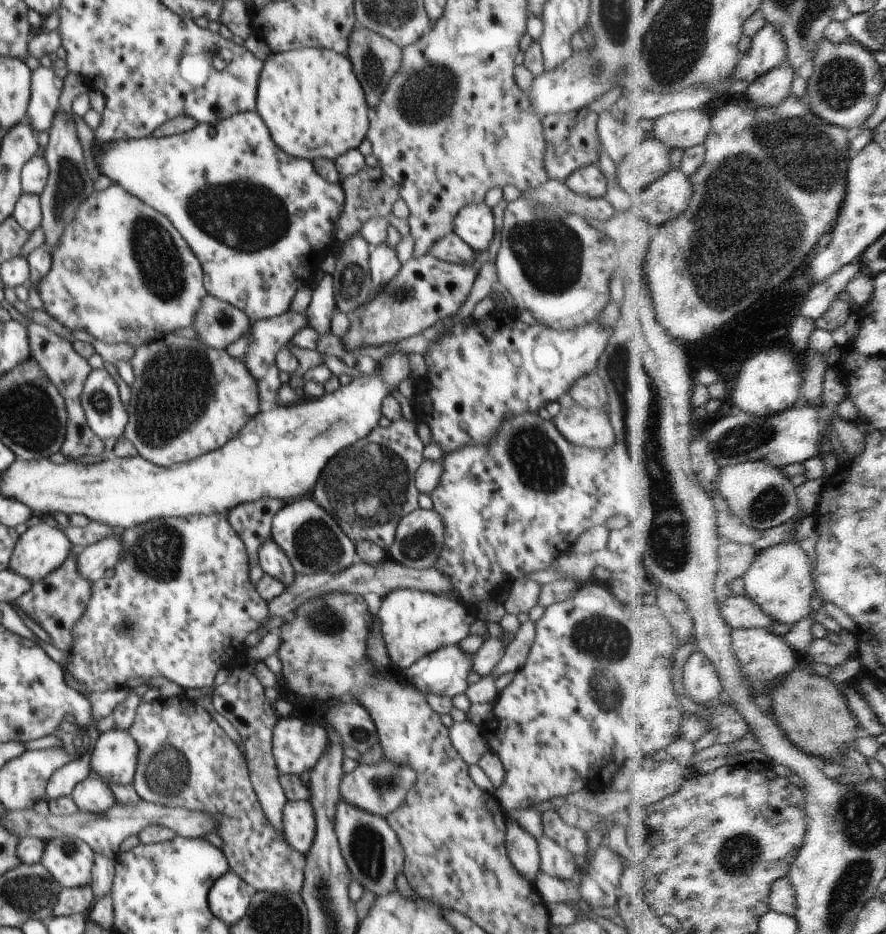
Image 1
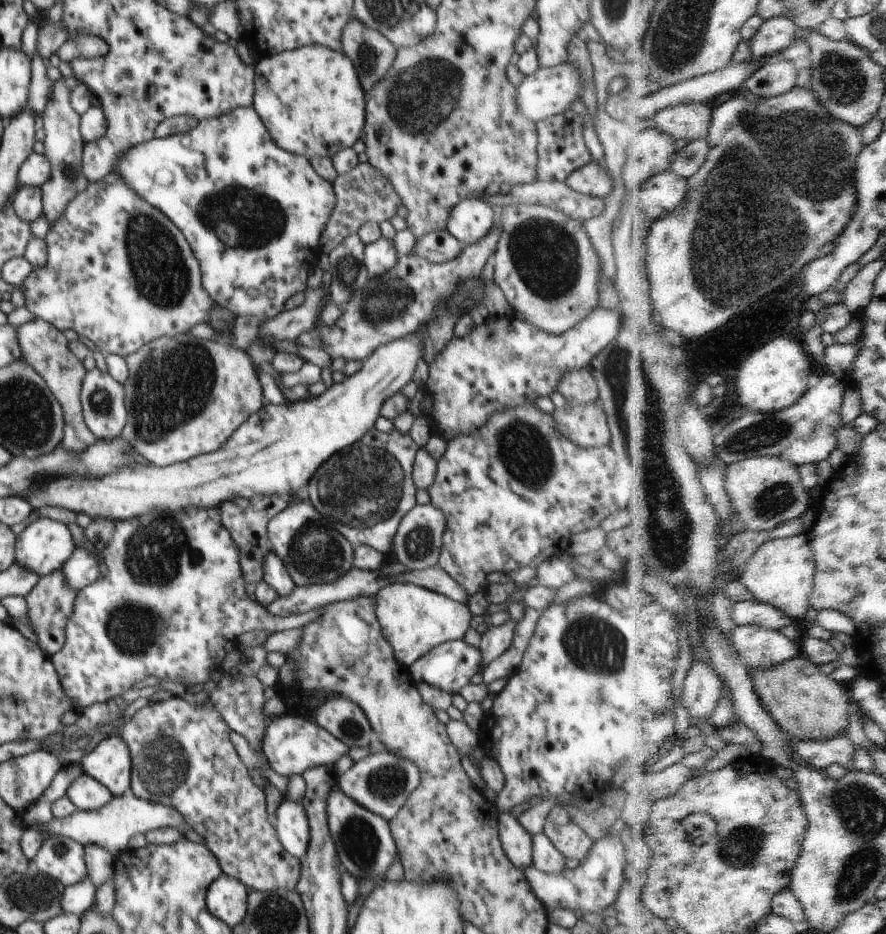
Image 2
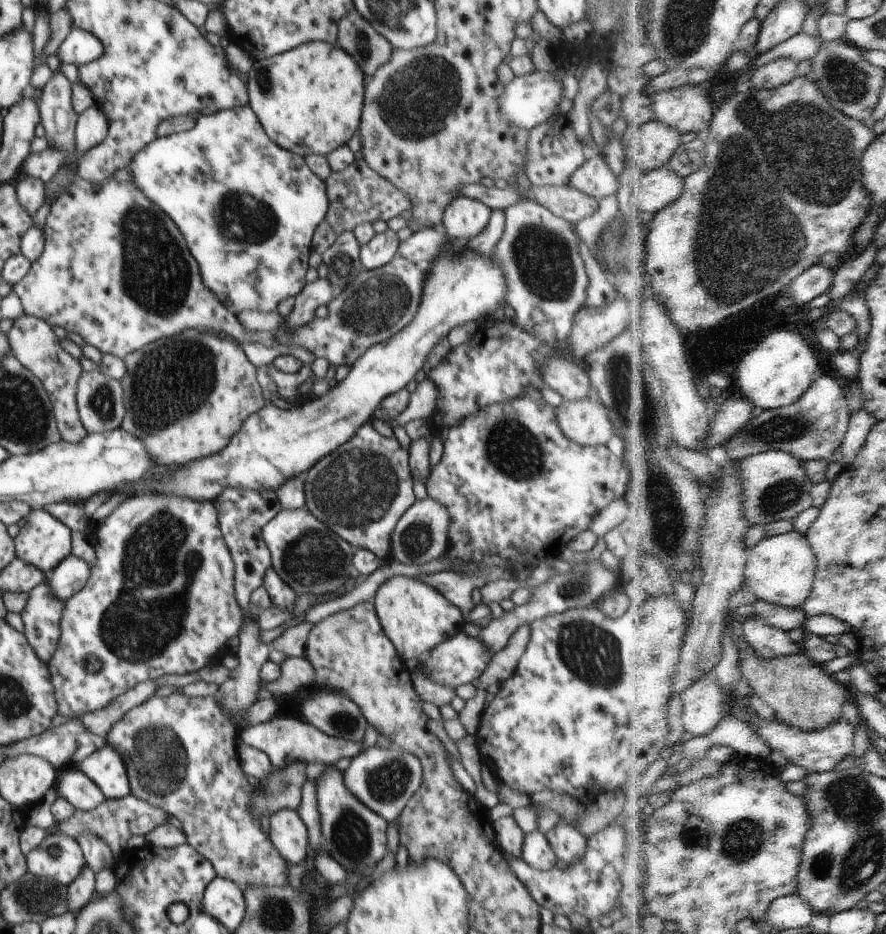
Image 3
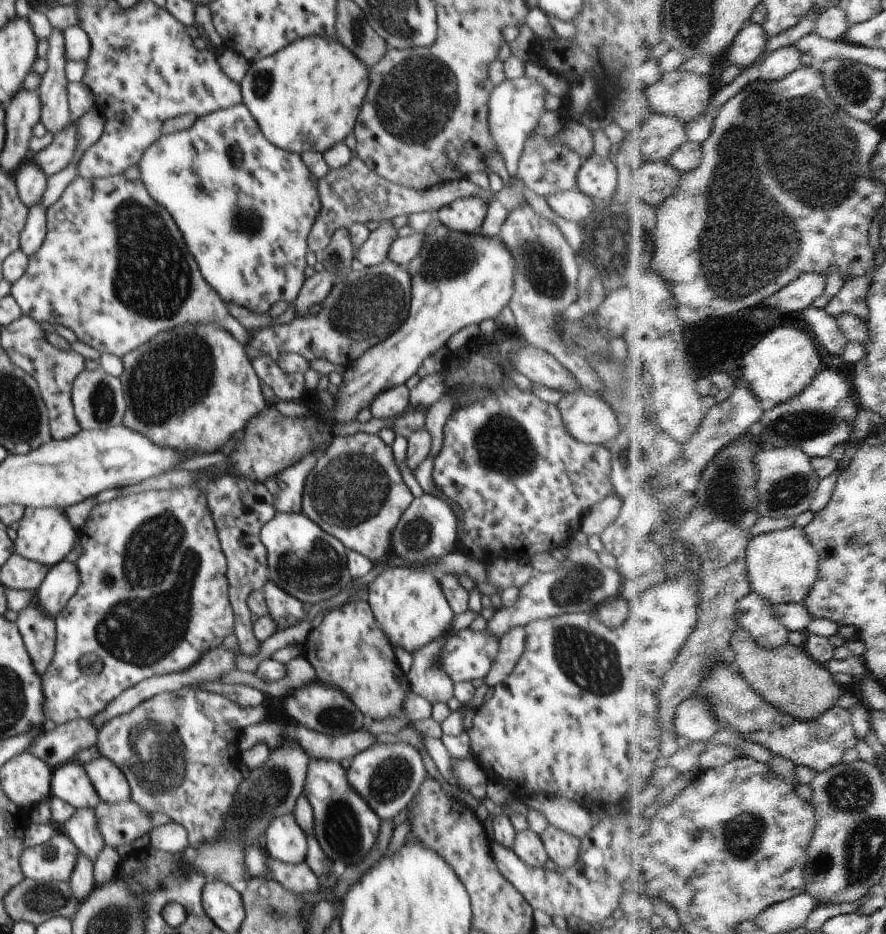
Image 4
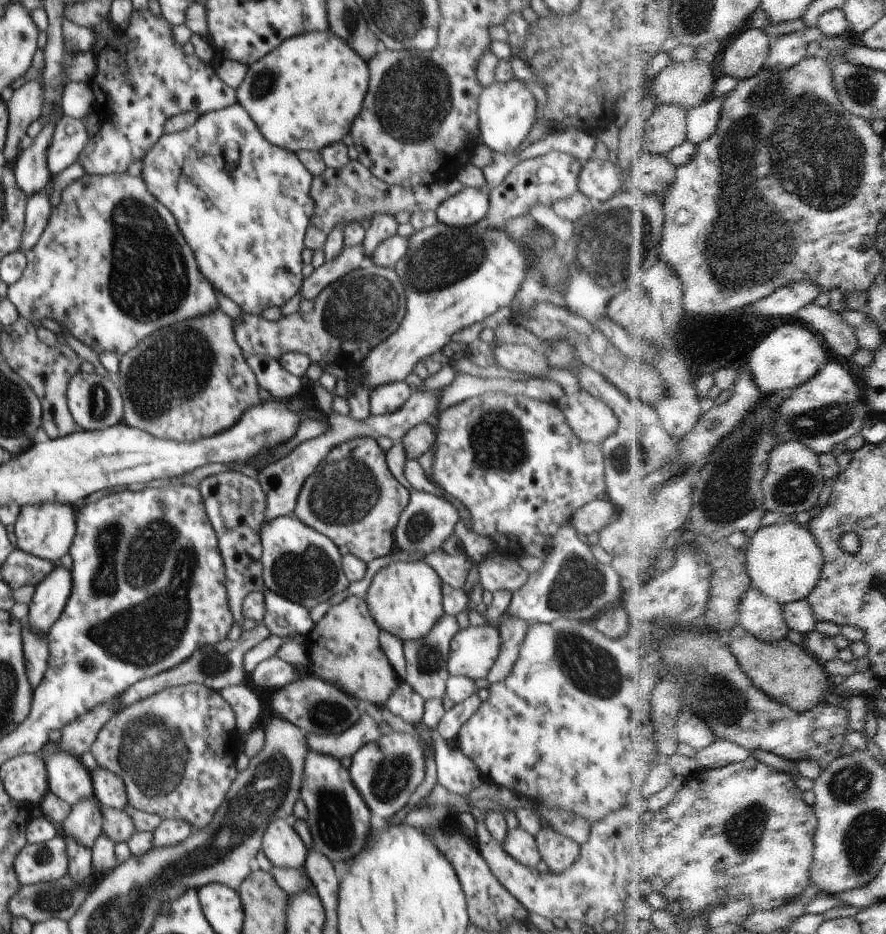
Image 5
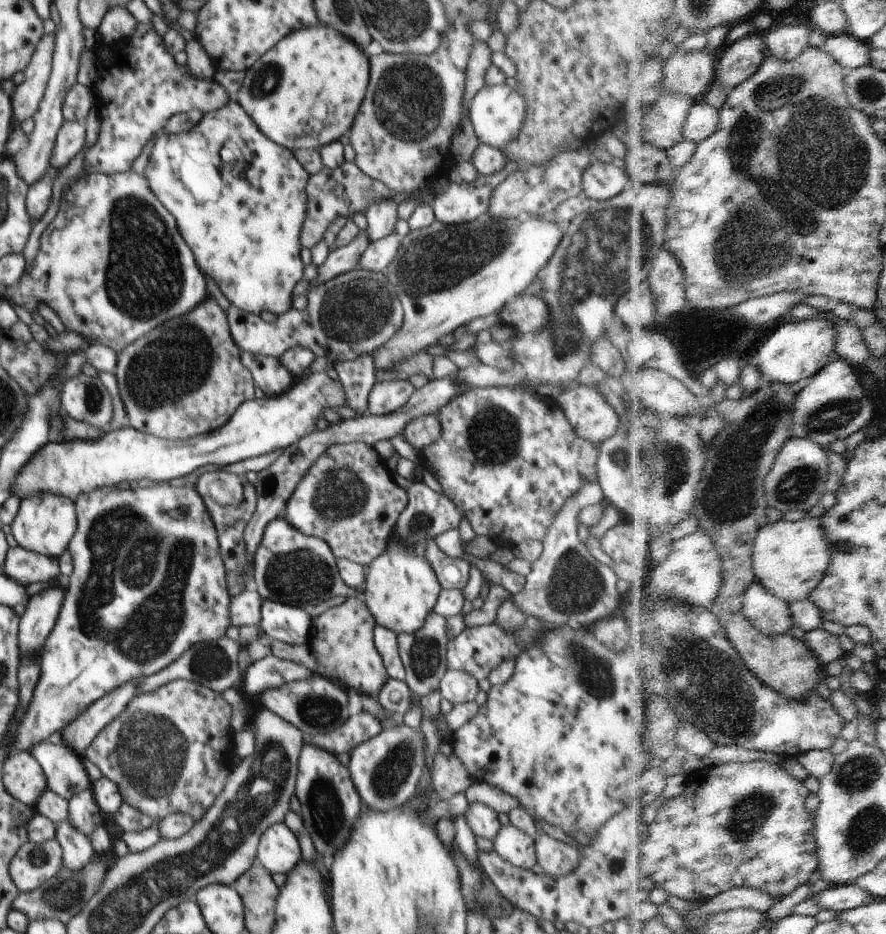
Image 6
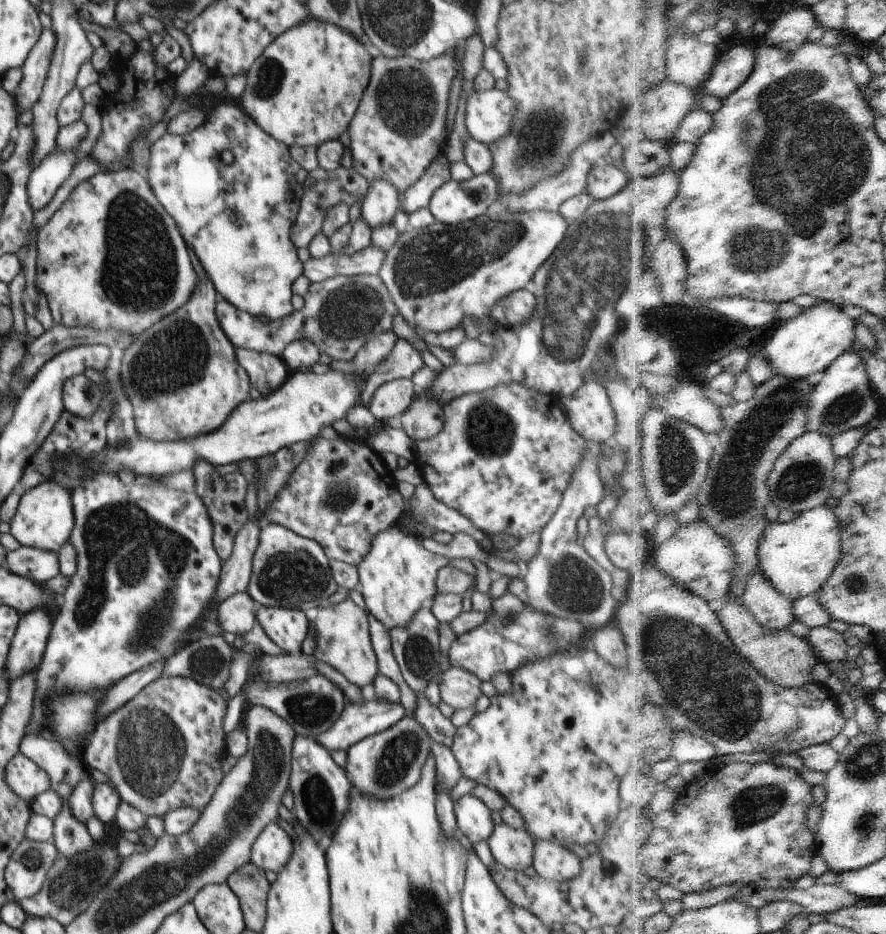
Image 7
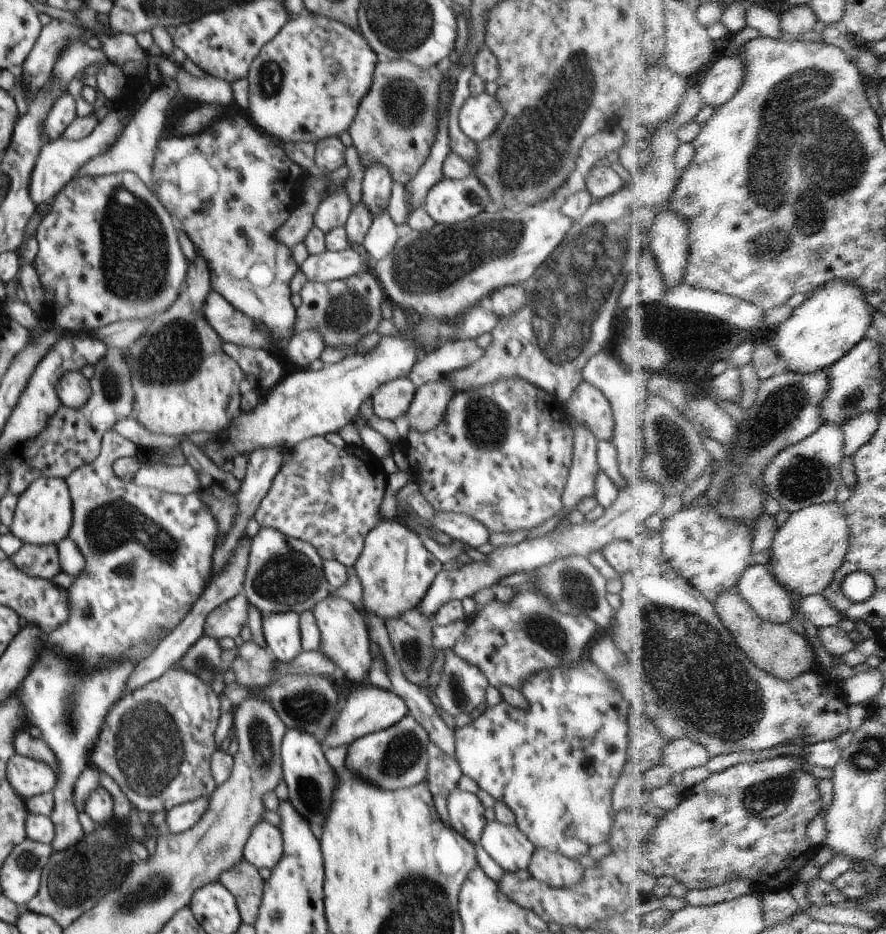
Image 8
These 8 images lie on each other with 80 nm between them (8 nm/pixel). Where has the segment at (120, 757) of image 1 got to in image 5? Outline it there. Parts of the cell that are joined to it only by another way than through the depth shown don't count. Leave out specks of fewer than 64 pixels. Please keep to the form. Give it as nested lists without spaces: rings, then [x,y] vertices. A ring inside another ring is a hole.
[[[98,766],[90,771],[94,794],[97,802],[104,806],[124,809],[129,800],[127,788],[122,777],[115,772]]]

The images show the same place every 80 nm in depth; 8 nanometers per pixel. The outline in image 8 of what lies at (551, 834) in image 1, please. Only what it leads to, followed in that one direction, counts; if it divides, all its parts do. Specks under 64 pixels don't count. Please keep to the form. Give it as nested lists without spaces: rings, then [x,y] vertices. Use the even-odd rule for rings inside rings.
[[[539,848],[533,852],[527,870],[540,882],[560,888],[577,883],[582,878],[584,868],[577,859]]]

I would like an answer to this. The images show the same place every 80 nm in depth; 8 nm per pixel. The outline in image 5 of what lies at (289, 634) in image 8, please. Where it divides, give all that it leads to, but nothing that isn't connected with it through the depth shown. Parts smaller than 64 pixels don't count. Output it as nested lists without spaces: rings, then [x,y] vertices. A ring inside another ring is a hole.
[[[264,590],[265,615],[262,622],[269,628],[272,635],[306,637],[315,625],[311,613],[300,603],[276,594],[271,590]]]

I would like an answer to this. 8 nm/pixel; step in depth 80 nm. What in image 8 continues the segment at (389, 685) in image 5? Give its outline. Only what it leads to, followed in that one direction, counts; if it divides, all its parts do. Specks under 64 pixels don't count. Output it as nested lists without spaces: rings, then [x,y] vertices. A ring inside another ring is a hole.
[[[332,595],[312,609],[319,631],[321,645],[319,651],[329,658],[338,669],[342,669],[350,682],[362,682],[372,668],[375,658],[371,652],[369,628],[361,612],[348,600]]]

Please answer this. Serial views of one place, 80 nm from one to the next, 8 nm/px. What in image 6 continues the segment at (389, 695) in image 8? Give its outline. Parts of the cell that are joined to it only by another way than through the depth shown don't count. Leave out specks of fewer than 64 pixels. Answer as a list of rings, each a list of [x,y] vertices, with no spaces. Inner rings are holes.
[[[368,711],[352,715],[341,727],[332,733],[313,736],[310,744],[328,751],[330,754],[351,754],[353,748],[360,743],[367,742],[383,731],[378,719]]]

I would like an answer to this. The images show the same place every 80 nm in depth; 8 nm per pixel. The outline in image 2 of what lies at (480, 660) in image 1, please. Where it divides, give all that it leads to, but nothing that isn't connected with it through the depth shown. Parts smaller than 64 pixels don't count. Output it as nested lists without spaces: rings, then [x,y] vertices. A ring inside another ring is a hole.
[[[510,619],[509,622],[501,626],[490,626],[481,636],[481,643],[478,648],[483,665],[482,670],[480,670],[481,674],[486,666],[493,663],[497,658],[500,658],[508,650],[515,633],[516,623],[514,619]]]

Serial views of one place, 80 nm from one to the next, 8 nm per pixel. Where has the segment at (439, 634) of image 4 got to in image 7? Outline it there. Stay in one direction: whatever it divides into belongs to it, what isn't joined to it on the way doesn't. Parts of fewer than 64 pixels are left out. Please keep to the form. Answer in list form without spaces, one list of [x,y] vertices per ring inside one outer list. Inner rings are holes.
[[[400,524],[388,527],[373,538],[371,551],[357,565],[361,604],[387,629],[405,627],[422,607],[433,604],[438,571],[447,565],[446,558],[424,548],[420,537],[406,532]]]

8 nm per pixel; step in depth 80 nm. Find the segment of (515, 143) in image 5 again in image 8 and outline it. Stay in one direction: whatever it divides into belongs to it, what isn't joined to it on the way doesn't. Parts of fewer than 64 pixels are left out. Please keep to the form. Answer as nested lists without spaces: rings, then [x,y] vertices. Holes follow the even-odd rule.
[[[486,92],[470,95],[461,106],[459,125],[475,143],[485,141],[505,117],[505,108],[496,95]]]

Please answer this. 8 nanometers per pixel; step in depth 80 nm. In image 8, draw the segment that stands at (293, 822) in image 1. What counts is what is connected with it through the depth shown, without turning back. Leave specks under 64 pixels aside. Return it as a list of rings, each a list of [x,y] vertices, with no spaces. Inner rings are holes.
[[[260,821],[250,833],[243,850],[243,858],[257,869],[272,870],[283,855],[281,830],[268,821]]]

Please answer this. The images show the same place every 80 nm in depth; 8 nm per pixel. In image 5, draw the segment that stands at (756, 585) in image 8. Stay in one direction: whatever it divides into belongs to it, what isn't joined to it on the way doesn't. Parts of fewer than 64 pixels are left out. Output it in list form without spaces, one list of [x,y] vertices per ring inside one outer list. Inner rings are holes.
[[[756,587],[750,588],[740,602],[739,624],[769,643],[788,639],[791,626],[784,616],[784,607],[779,600],[766,596]]]

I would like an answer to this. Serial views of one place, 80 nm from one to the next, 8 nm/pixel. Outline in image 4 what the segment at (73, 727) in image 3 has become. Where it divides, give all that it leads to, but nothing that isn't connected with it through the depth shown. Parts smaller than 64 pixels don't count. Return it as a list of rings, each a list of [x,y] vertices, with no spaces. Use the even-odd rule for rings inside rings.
[[[74,719],[61,725],[56,725],[53,730],[42,730],[39,735],[36,735],[27,748],[27,751],[38,758],[41,758],[49,764],[52,769],[64,763],[69,763],[76,760],[76,752],[92,745],[96,745],[98,728],[95,728],[90,719]]]

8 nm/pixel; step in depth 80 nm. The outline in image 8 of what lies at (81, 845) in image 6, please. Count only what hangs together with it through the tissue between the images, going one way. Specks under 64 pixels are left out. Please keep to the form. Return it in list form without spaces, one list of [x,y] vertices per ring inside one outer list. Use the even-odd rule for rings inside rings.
[[[45,646],[39,661],[16,691],[27,718],[26,725],[34,725],[41,730],[42,739],[51,746],[58,759],[59,774],[53,790],[55,805],[50,816],[55,826],[51,845],[54,851],[63,851],[77,845],[86,834],[74,804],[73,788],[80,773],[90,764],[90,756],[106,715],[112,705],[123,697],[130,673],[138,663],[109,663],[94,673],[88,673],[80,664],[78,670],[70,670],[70,662],[55,652]]]

